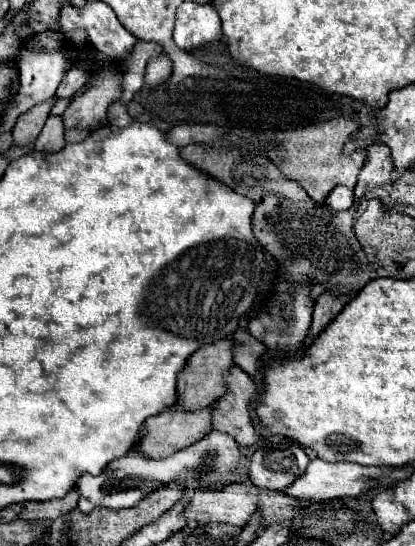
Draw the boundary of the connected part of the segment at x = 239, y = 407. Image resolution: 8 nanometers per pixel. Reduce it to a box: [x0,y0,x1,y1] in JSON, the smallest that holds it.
[212,364,260,446]

